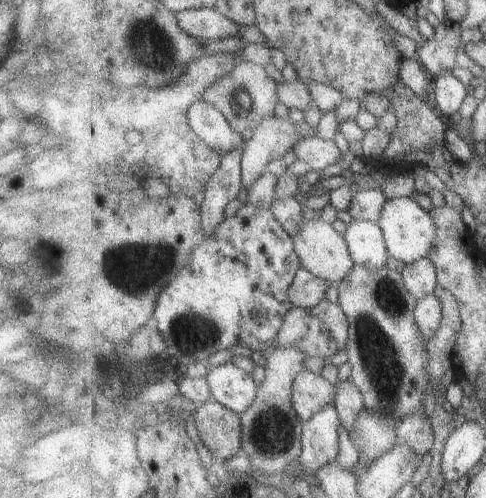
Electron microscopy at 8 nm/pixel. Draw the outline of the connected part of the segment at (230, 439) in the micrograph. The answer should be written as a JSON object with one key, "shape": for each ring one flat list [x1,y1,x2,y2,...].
{"shape":[[209,399,196,407,195,426,199,438,215,460,227,460,242,452,242,415]]}

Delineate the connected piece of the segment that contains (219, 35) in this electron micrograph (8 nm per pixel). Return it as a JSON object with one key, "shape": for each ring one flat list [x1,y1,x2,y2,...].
{"shape":[[209,7,179,11,176,14,178,25,200,41,224,39,228,36,245,36,248,26,236,23]]}

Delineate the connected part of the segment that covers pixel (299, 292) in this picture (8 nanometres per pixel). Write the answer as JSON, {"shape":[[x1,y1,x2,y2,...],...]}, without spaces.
{"shape":[[301,267,290,286,290,301,295,307,313,308,325,300,325,290,329,290,331,286,334,286,332,282]]}

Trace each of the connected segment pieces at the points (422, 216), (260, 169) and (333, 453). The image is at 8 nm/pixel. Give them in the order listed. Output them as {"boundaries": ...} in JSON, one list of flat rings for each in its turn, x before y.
{"boundaries":[[[413,196,389,199,383,207,378,223,383,229,390,256,407,264,427,257,434,248,434,242,437,241,438,228,435,226,432,214,426,211]],[[271,115,263,119,263,122,253,130,253,136,246,142,244,153,242,154,242,185,251,189,257,180,261,179,266,173,265,168,271,160,281,159,283,154,292,150,294,145,301,139,315,137,316,128,309,126,304,121,293,123,289,117,277,117]],[[333,403,325,409,321,409,305,422,302,432,302,453,297,457,297,462,301,465,303,474,302,476,297,476,298,478,308,480,309,477,316,474,318,468,335,461,340,451,341,425,339,413]]]}

